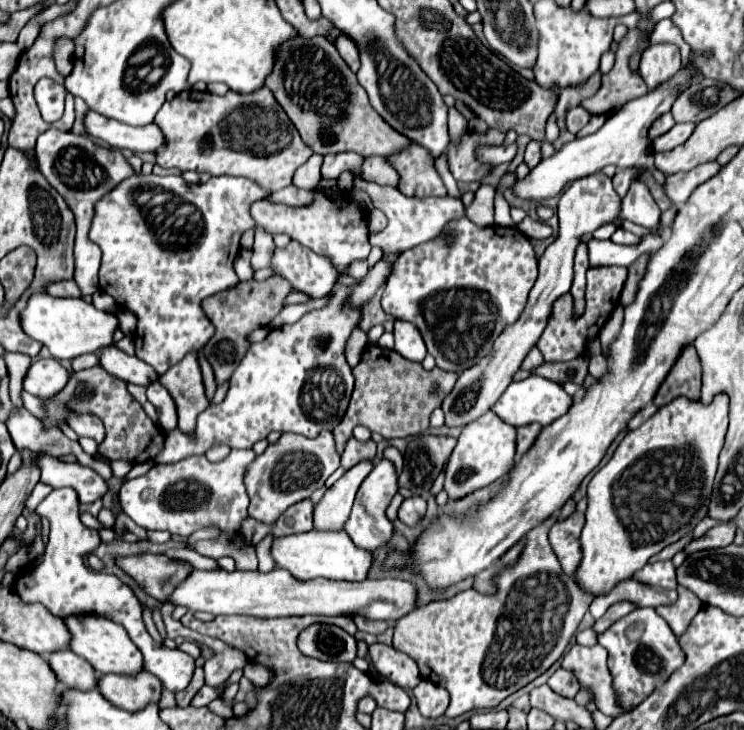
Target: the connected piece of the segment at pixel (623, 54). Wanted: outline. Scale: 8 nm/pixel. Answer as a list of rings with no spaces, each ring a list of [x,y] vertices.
[[[629,29],[625,37],[619,41],[619,47],[615,51],[615,65],[609,73],[601,77],[599,91],[581,101],[581,107],[587,109],[591,115],[605,115],[613,107],[619,107],[635,97],[641,97],[647,91],[645,81],[641,75],[633,75],[629,71],[629,55],[637,51],[641,45],[641,37],[637,29]]]

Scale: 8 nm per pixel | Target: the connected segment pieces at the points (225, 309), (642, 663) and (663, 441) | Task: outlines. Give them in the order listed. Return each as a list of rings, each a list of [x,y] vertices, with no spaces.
[[[269,277],[261,283],[257,281],[239,281],[235,287],[215,293],[213,297],[207,297],[203,301],[203,309],[207,313],[207,317],[215,323],[215,335],[211,337],[211,341],[203,347],[205,357],[209,359],[217,383],[223,383],[225,379],[229,379],[233,375],[233,371],[237,369],[237,363],[245,357],[245,351],[249,349],[249,341],[245,339],[251,331],[265,327],[275,315],[279,315],[279,311],[283,309],[283,299],[287,297],[287,293],[291,291],[289,283],[285,283],[283,279],[277,277]]]
[[[635,609],[627,617],[613,623],[605,633],[597,637],[609,653],[607,667],[613,677],[613,689],[617,693],[617,705],[623,711],[633,711],[637,703],[645,701],[661,683],[665,683],[671,673],[675,673],[683,661],[685,653],[677,643],[671,627],[661,619],[655,609]]]
[[[717,395],[709,407],[705,407],[701,401],[693,403],[685,397],[677,397],[669,405],[661,407],[641,427],[625,435],[609,463],[595,473],[587,489],[589,509],[585,513],[587,523],[581,533],[583,559],[575,573],[575,579],[581,583],[581,587],[595,595],[609,593],[617,581],[633,577],[633,573],[639,571],[651,555],[693,531],[693,527],[705,517],[705,507],[709,505],[709,491],[717,471],[717,455],[725,441],[725,427],[725,395]]]

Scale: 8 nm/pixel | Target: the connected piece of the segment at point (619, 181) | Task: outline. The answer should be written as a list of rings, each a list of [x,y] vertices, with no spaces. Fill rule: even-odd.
[[[621,169],[621,171],[617,171],[617,175],[613,177],[613,187],[615,187],[617,195],[619,195],[619,197],[625,197],[625,193],[627,193],[627,189],[629,189],[629,185],[631,185],[633,175],[635,175],[635,173],[643,173],[643,171],[645,171],[645,169]]]

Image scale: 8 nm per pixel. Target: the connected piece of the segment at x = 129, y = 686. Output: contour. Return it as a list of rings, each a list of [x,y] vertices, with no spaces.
[[[145,669],[137,675],[101,673],[97,677],[97,689],[107,701],[125,711],[139,711],[145,703],[159,703],[161,697],[161,681]]]

